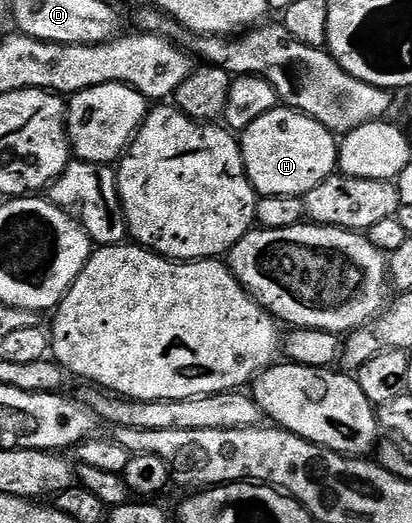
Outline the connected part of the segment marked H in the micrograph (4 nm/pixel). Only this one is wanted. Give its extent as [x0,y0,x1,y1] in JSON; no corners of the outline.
[240,106,338,197]

